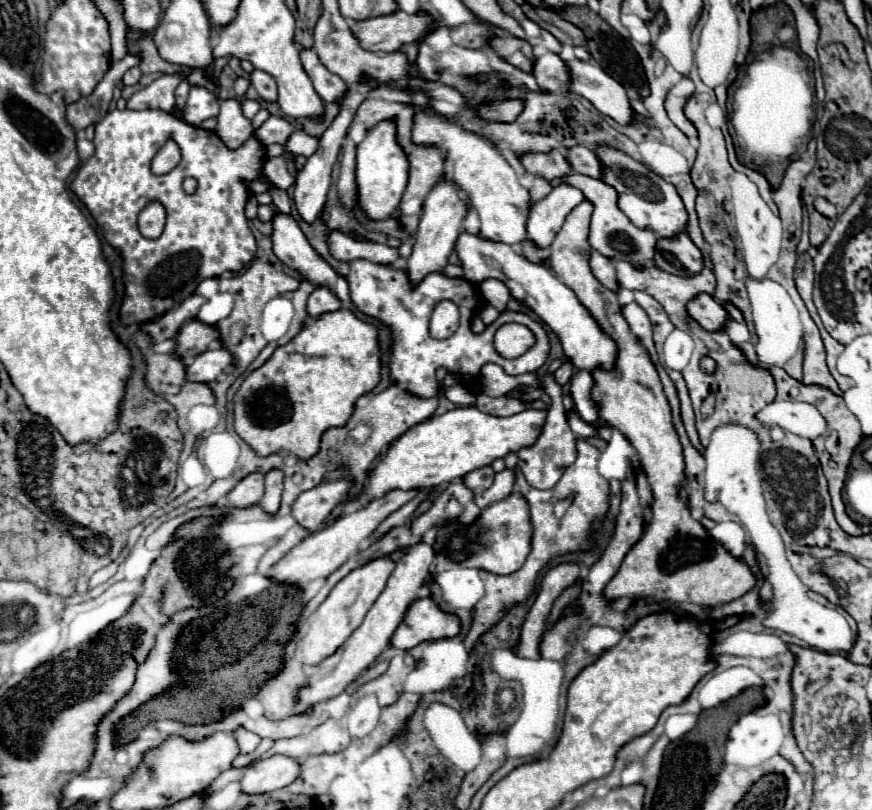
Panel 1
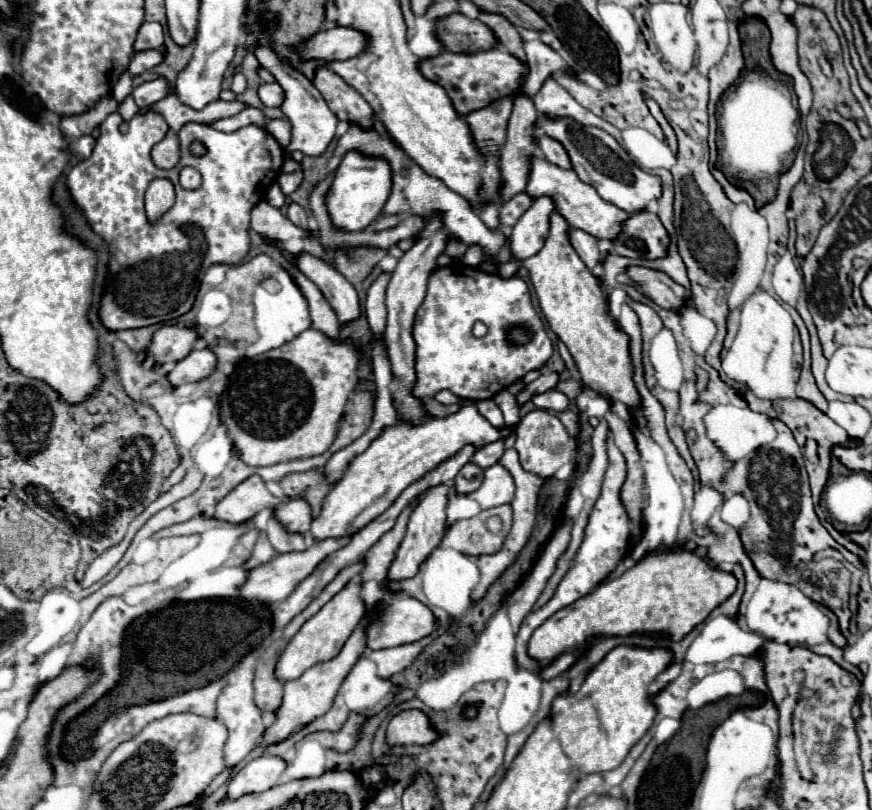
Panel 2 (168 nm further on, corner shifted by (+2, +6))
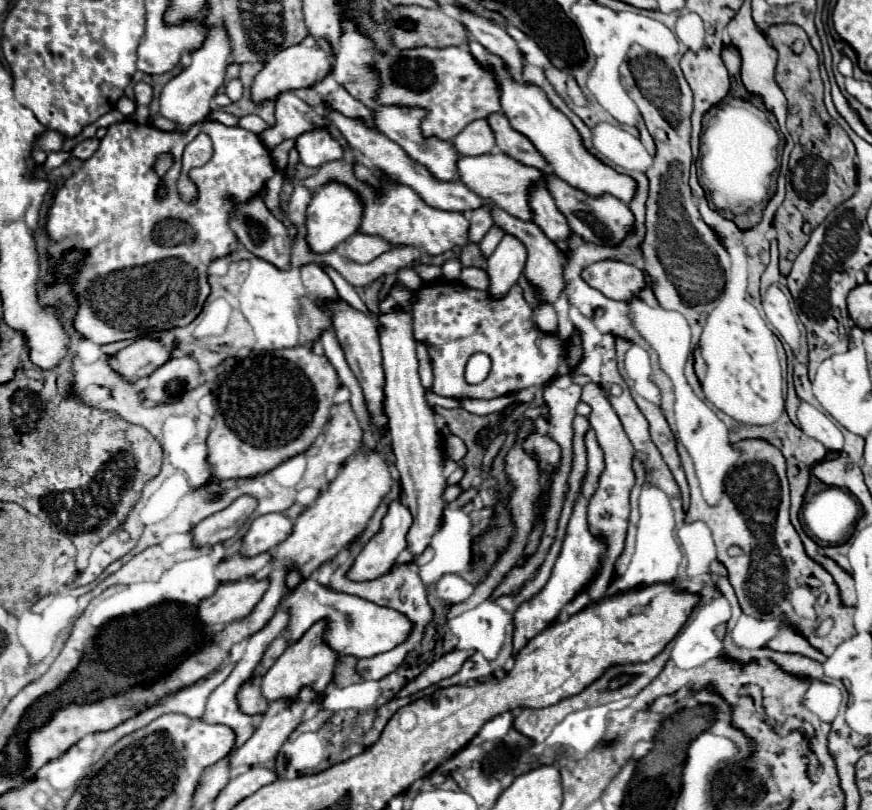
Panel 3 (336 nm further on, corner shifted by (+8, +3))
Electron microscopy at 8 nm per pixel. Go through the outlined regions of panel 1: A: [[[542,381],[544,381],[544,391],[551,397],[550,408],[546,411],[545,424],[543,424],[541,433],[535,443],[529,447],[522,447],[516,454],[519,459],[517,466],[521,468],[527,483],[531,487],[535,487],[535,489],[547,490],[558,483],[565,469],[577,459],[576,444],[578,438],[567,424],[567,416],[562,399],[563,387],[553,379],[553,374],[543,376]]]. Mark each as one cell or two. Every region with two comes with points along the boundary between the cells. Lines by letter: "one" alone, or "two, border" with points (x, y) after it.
A: one

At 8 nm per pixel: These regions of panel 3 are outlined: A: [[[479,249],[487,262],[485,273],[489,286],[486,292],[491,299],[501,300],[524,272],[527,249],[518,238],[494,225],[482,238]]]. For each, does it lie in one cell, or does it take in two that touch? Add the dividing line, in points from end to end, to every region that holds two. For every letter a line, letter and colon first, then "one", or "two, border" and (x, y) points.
A: two, border (504, 233), (492, 252), (485, 258)

